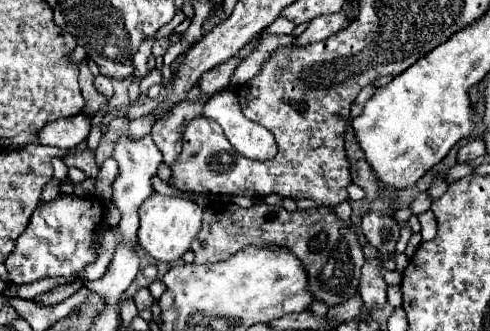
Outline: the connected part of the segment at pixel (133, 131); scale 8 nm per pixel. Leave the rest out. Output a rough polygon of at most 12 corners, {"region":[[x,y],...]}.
{"region":[[147,115],[129,123],[131,138],[151,133],[154,118]]}

